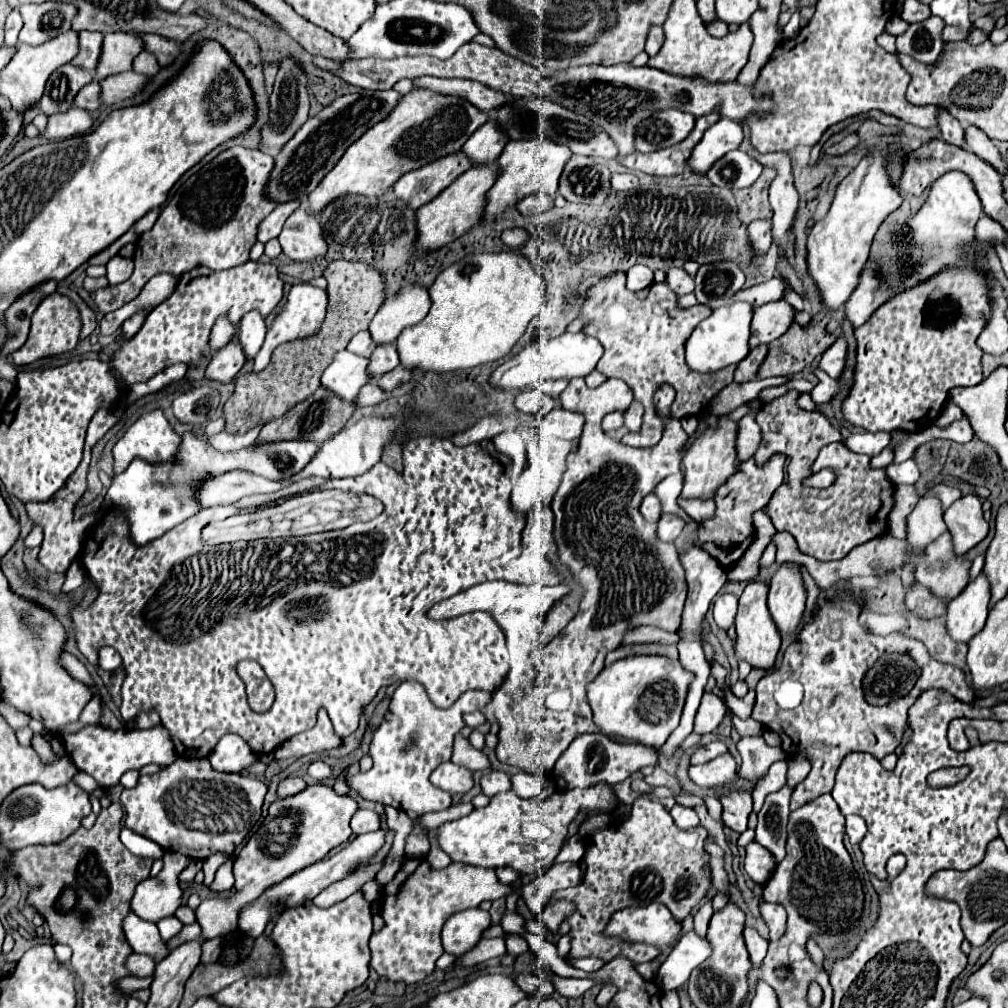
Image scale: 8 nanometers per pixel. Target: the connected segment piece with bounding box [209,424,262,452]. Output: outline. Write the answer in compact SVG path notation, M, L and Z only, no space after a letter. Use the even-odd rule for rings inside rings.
M262 424L254 426L250 430L250 434L244 434L244 436L232 436L226 432L220 432L218 435L209 439L210 444L216 450L222 450L222 452L228 452L228 450L238 450L238 448L246 448L248 444L252 444L256 440L256 436L260 434L262 430ZM250 436L250 438L248 438Z

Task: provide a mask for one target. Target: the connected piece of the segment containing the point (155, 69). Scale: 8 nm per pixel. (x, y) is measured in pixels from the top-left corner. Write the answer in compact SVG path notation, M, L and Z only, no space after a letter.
M140 52L138 58L134 60L134 70L140 72L140 74L148 74L148 76L154 76L160 72L160 66L158 66L158 60L154 58L154 54L150 52Z

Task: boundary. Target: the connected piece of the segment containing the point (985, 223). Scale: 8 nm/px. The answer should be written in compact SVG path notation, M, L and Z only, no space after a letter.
M982 216L980 222L976 224L976 242L978 242L978 248L982 250L994 242L1002 242L1002 226L992 218Z

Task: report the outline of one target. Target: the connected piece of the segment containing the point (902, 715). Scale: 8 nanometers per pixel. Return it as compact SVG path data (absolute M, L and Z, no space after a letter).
M836 590L834 598L820 602L816 616L802 626L796 642L784 650L780 668L774 674L764 676L756 686L752 718L780 736L782 750L786 754L802 750L812 762L810 774L792 790L790 810L808 804L824 792L832 792L836 770L846 754L870 752L874 758L882 760L886 754L894 752L904 730L908 728L908 708L924 690L942 688L966 704L972 704L976 698L980 698L980 694L966 684L966 676L960 668L942 664L938 660L928 660L922 664L922 676L908 696L882 708L870 706L864 700L862 678L866 670L880 658L880 654L910 652L912 648L926 646L920 640L904 634L874 636L864 624L858 622L862 610L864 606L858 590Z

